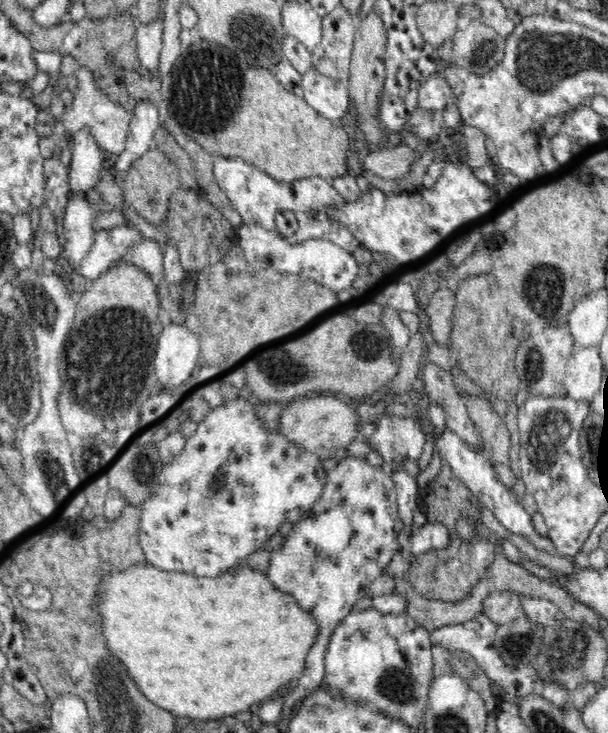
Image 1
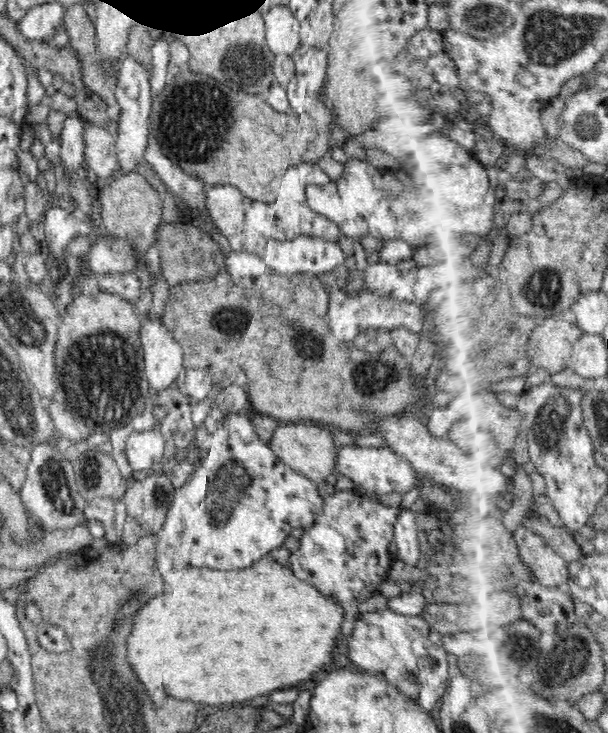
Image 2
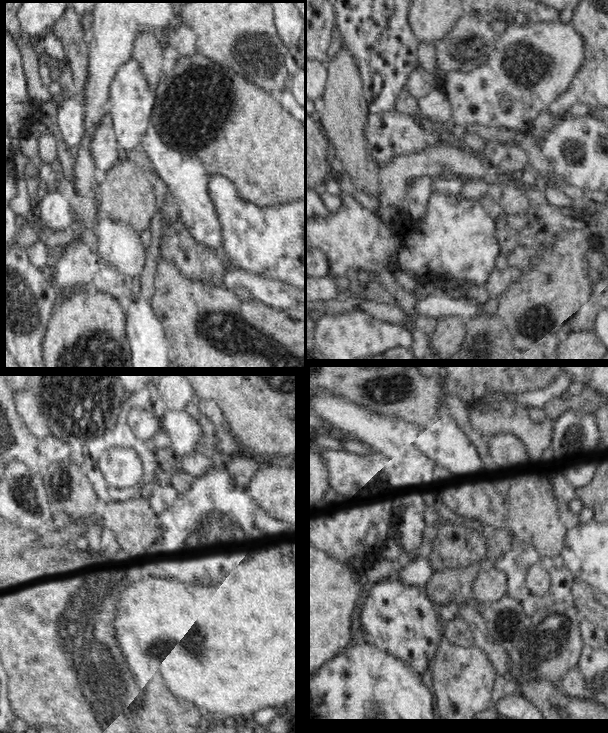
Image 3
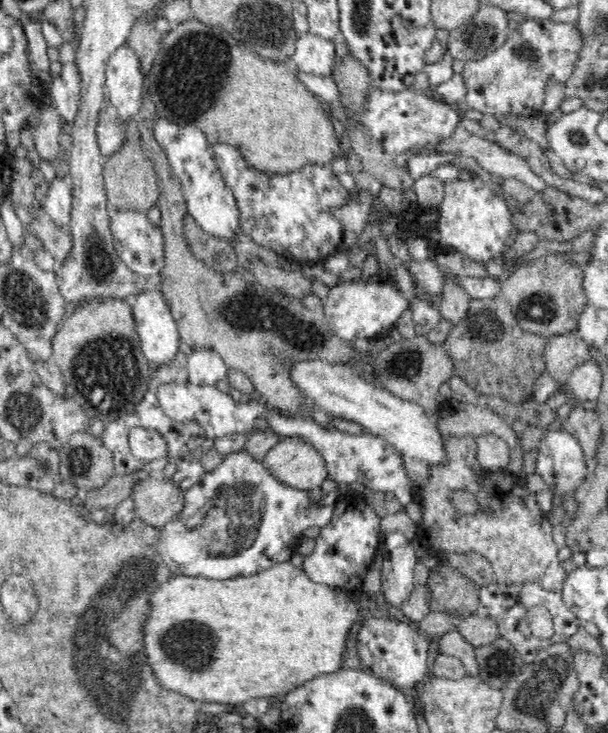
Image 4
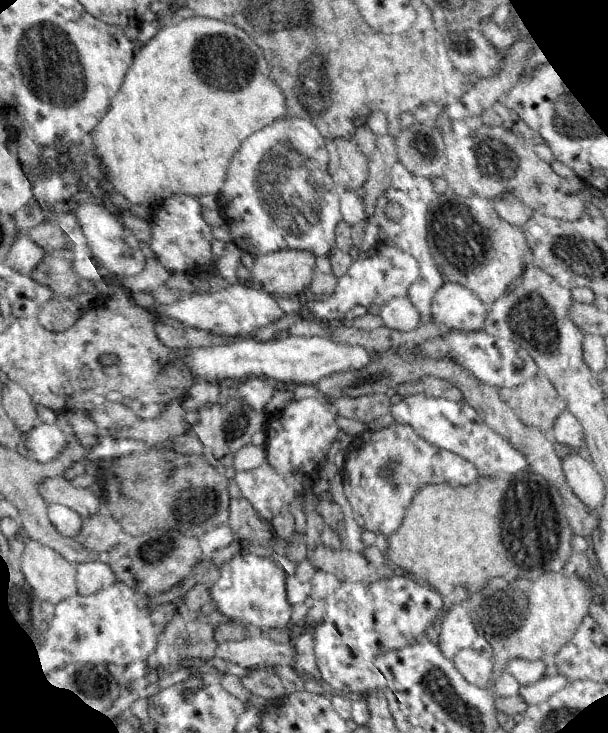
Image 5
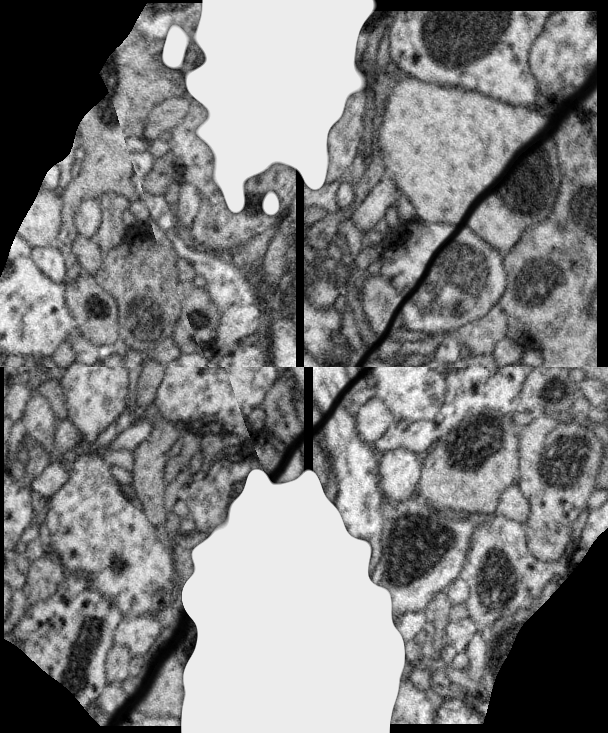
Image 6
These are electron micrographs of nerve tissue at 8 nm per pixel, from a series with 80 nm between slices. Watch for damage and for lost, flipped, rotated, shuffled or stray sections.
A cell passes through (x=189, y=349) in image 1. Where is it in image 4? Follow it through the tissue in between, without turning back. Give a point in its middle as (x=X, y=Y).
(x=158, y=334)

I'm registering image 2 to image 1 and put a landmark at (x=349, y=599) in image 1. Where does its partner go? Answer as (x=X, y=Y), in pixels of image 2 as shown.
(x=360, y=599)

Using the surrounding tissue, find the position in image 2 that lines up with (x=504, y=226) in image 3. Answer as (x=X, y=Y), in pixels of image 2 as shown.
(x=510, y=192)

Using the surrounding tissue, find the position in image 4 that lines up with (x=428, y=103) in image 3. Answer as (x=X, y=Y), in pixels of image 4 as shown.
(x=443, y=93)

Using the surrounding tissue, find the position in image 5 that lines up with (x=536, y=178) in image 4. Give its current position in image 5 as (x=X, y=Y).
(x=224, y=653)

